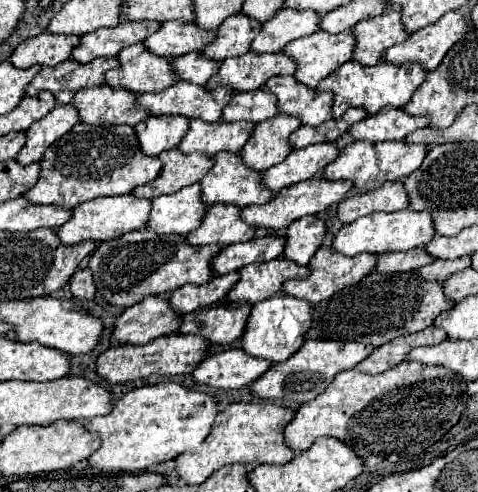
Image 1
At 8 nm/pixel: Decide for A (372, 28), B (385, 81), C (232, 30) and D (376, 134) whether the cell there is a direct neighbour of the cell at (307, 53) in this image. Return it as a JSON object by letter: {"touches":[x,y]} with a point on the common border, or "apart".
{"A":{"touches":[355,44]},"B":{"touches":[332,71]},"C":"apart","D":"apart"}

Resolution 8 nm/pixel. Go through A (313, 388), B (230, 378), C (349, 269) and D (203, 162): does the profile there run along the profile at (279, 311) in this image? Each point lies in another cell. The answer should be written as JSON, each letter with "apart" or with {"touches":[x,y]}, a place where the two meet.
{"A":{"touches":[290,356]},"B":{"touches":[256,356]},"C":{"touches":[298,298]},"D":"apart"}

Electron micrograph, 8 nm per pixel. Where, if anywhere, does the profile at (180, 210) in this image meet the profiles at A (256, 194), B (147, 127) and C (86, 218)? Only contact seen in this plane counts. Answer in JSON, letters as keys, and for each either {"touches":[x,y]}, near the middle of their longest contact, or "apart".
{"A":{"touches":[202,195]},"B":"apart","C":{"touches":[149,212]}}

